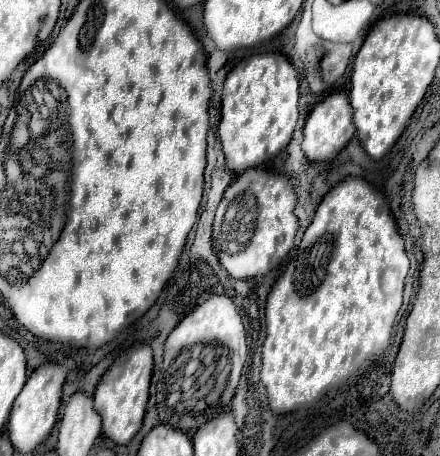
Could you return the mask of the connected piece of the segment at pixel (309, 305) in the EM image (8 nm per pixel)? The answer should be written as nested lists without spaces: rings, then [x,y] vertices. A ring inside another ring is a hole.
[[[345,178],[341,180],[331,192],[325,194],[325,198],[321,200],[321,204],[317,206],[315,210],[315,216],[313,216],[313,222],[309,224],[309,228],[305,230],[303,238],[301,238],[301,244],[297,246],[297,252],[295,256],[291,258],[291,262],[287,264],[285,272],[277,278],[277,282],[273,284],[271,288],[271,298],[267,296],[267,304],[265,304],[265,322],[267,322],[267,338],[265,338],[265,344],[263,344],[263,364],[261,364],[261,382],[265,384],[267,388],[267,400],[269,400],[269,408],[271,412],[277,412],[283,410],[285,414],[287,412],[293,412],[297,408],[301,408],[305,402],[311,402],[315,400],[321,390],[325,390],[327,386],[335,384],[335,382],[341,382],[345,378],[349,378],[371,354],[379,352],[379,350],[385,350],[389,346],[389,338],[391,338],[391,328],[393,328],[393,322],[395,322],[395,316],[403,304],[403,286],[405,286],[405,276],[409,272],[409,258],[405,254],[405,248],[403,248],[403,238],[399,234],[399,228],[395,224],[395,218],[391,216],[389,212],[389,206],[383,198],[383,194],[379,190],[375,190],[367,180],[363,178]]]

